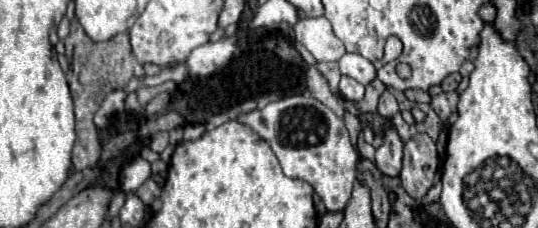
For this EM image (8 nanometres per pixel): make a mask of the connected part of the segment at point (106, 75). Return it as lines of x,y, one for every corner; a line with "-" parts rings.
77,21
71,23
71,33
63,41
67,47
67,57
69,57
69,81
71,81
71,95
75,101
75,121
77,121
77,141
73,147
73,167
77,171
83,171
91,165
97,163
101,143
97,135
97,127
93,123
93,115
99,109
105,93
123,89
135,75
133,67
139,67
139,79
143,77
143,67
137,63
137,59
131,53
131,45
127,35
117,35
111,41
105,43
95,43
91,41
81,25

